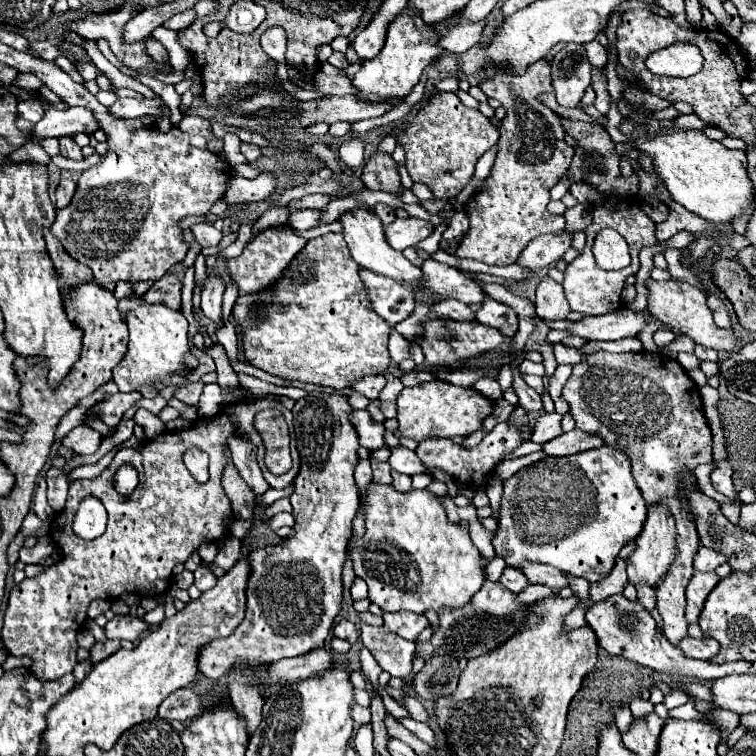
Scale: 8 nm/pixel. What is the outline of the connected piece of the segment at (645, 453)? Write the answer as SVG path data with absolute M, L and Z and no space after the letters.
M596 351L592 355L586 355L580 363L572 365L572 375L568 377L566 385L562 389L562 399L569 405L569 414L574 417L576 427L584 429L588 433L600 435L606 439L606 445L618 445L624 447L628 457L632 459L632 475L644 495L644 501L648 505L664 505L670 509L674 521L676 521L676 545L678 545L678 559L672 567L672 571L664 577L664 583L656 589L658 597L658 613L664 621L664 635L670 641L670 645L678 647L680 641L688 635L688 623L684 617L684 591L686 585L692 579L694 573L694 555L700 547L696 527L692 523L692 515L688 511L686 493L682 493L682 485L696 483L694 475L684 475L684 469L690 473L700 463L712 461L712 433L708 427L708 421L704 417L702 409L702 397L698 391L698 385L690 379L690 375L684 371L684 367L662 353L652 351L638 351L638 353L608 353L608 351Z

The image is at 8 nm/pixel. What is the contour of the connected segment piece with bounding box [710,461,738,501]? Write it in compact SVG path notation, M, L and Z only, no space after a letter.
M722 461L710 475L712 479L712 485L718 493L730 497L732 501L738 501L738 491L734 489L734 483L732 483L732 469L730 469L730 463L728 461Z

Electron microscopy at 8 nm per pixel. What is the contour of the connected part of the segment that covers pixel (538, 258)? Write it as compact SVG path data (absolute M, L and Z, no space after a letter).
M566 231L558 235L538 235L520 253L516 265L532 269L532 271L554 265L564 255L564 251L570 247L570 243L572 243L572 235L568 235Z

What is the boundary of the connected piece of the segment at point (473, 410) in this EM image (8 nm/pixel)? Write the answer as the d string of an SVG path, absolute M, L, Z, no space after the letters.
M430 381L416 387L406 387L398 397L398 429L404 437L414 441L452 439L456 435L470 435L482 427L482 421L492 411L492 401L470 387L456 387L444 381Z

